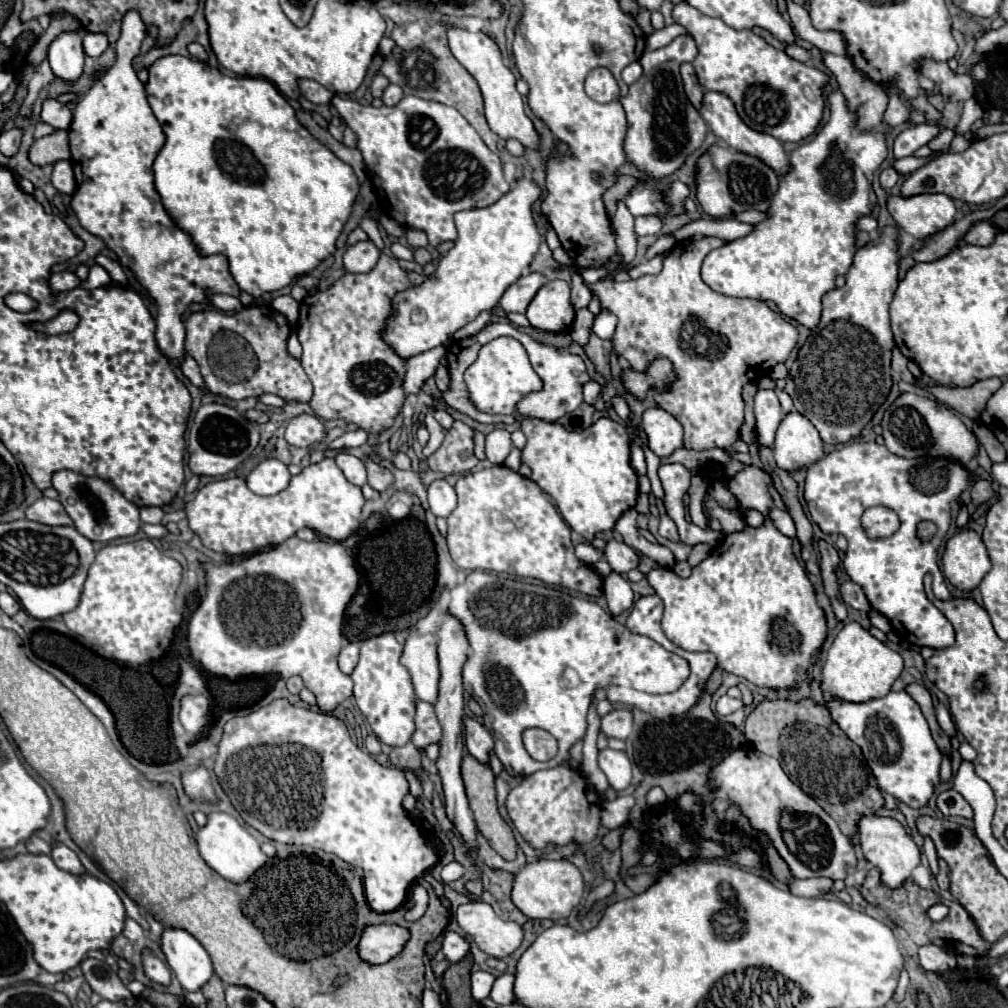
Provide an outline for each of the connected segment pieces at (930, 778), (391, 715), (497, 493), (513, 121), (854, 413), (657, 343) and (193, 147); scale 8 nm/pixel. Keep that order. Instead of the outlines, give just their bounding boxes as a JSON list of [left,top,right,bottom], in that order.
[[826,690,942,808],[352,632,414,746],[446,466,604,598],[446,26,538,148],[790,226,898,444],[586,238,798,450],[144,56,360,298]]

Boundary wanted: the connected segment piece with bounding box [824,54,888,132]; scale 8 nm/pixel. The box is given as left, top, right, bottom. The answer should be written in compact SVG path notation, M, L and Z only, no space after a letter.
M824 54L824 64L836 76L848 108L856 112L856 128L860 132L870 132L872 128L878 128L888 106L886 88L862 74L848 54Z

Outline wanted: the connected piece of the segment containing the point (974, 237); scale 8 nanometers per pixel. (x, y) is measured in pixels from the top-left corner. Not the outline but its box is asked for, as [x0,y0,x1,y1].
[964,222,996,246]

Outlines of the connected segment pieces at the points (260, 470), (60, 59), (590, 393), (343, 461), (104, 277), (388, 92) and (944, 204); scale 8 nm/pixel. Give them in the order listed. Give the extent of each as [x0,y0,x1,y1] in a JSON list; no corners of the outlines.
[[246,458,290,496],[48,28,86,82],[582,380,600,404],[334,450,366,486],[80,264,110,288],[382,84,404,106],[888,194,954,238]]

